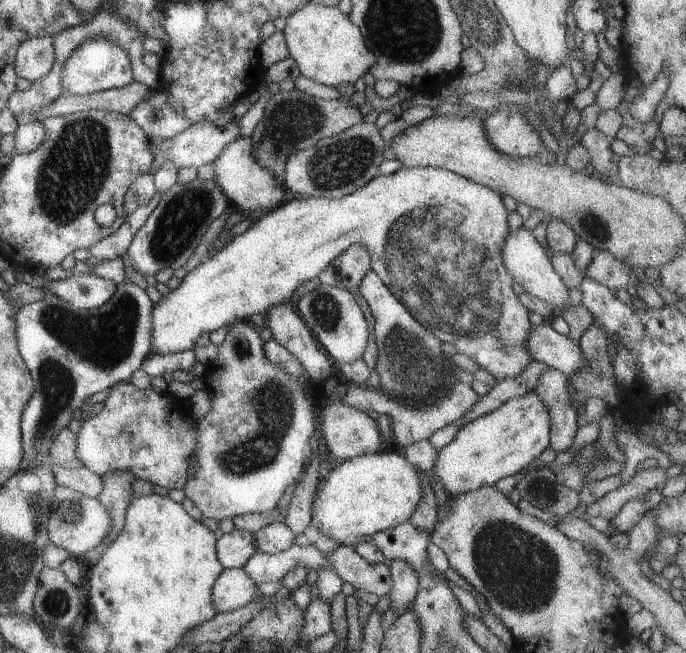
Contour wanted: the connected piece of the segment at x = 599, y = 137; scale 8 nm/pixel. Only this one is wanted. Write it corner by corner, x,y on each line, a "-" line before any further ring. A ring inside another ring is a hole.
596,128
588,130
580,140
580,144
592,155
591,164
594,170
602,176
607,176
613,184
620,185
619,167
612,161
611,143
612,140

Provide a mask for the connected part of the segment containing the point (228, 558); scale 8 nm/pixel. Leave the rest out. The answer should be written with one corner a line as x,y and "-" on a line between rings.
234,529
219,536
216,542
217,556
224,569
243,568
258,552
256,536
246,530

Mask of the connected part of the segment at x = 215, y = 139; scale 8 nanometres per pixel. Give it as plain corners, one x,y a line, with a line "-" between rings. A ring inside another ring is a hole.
238,119
232,120
224,128
210,122
191,124
171,137
172,146
166,151
166,162
176,166
176,170
190,167
199,170
213,163
230,142
241,138
238,123

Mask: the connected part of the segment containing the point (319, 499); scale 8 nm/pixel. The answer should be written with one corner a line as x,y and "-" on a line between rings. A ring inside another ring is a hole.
388,448
337,463
315,494
311,526
336,538
340,545
353,546
356,541
371,539
382,530
408,522
420,500
420,470
404,455

